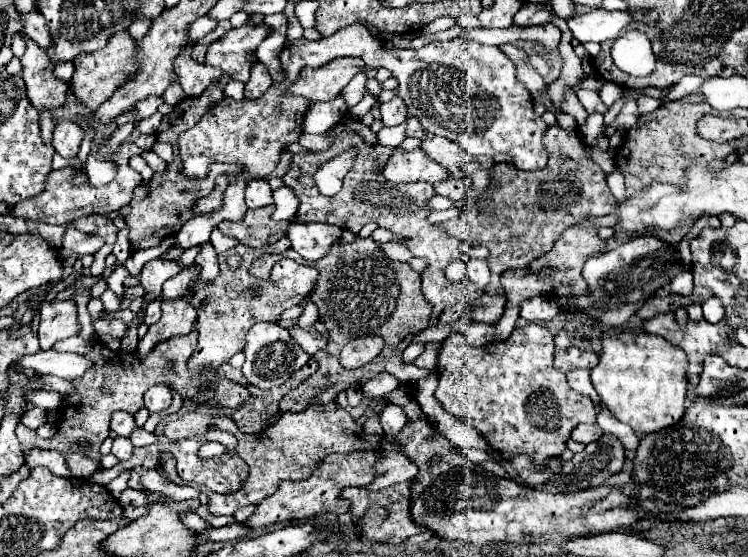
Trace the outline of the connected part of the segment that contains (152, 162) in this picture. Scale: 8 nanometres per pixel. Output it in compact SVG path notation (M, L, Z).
M144 151L142 157L144 157L144 161L146 161L154 171L158 171L158 173L162 173L162 171L166 169L166 163L164 163L154 151Z

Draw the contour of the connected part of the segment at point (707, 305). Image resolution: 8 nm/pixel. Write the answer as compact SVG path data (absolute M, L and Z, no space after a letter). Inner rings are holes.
M710 297L702 303L702 309L704 309L704 319L710 321L710 323L716 323L716 321L722 321L724 317L724 307L722 303L716 299L716 297Z

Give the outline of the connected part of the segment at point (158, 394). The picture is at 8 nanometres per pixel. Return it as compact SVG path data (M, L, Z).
M164 383L150 387L150 389L146 391L146 395L144 395L146 409L152 411L152 413L166 409L166 407L170 405L170 401L172 401L172 393L170 393L170 389L168 389Z

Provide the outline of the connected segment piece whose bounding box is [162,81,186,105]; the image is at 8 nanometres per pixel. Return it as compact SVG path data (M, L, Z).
M174 81L174 83L170 83L170 87L164 91L164 101L168 103L168 105L176 105L178 101L182 101L186 95L182 95L182 87Z

